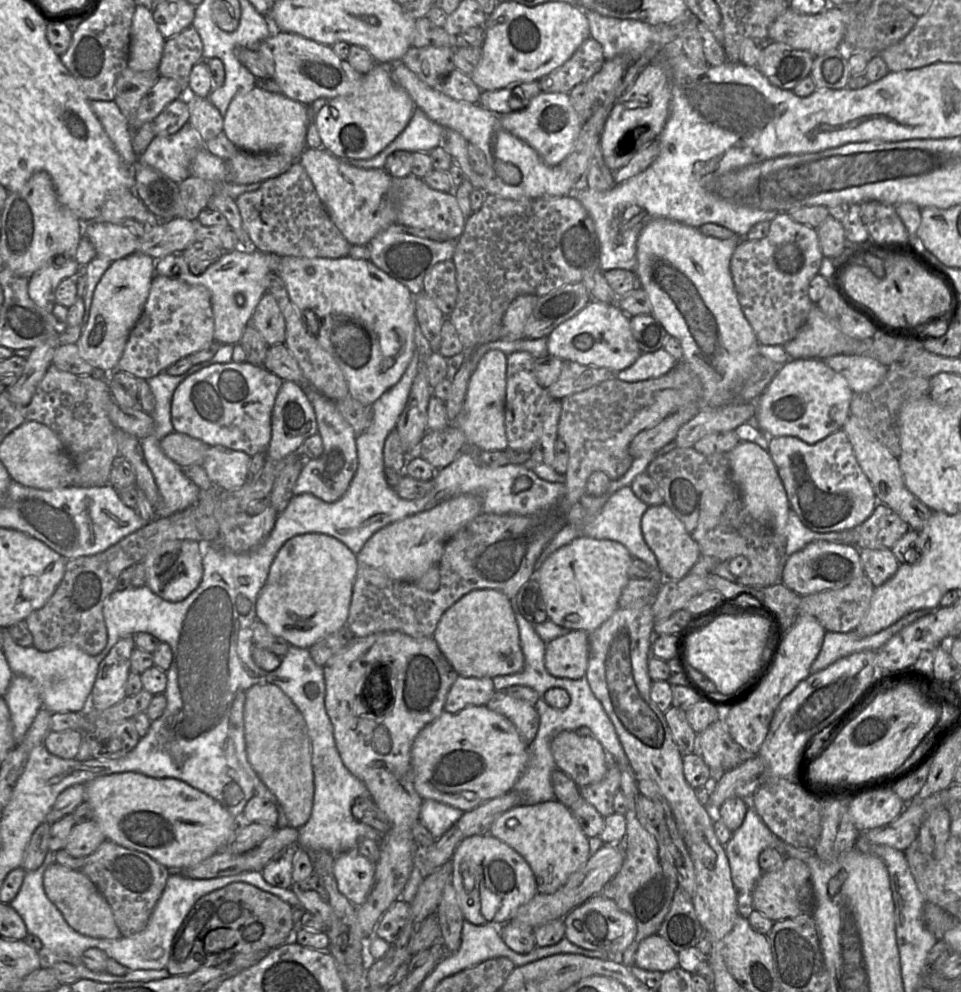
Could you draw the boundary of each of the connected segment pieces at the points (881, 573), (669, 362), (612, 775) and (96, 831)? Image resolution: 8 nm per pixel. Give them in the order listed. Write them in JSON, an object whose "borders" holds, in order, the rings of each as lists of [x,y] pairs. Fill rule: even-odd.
{"borders":[[[[859,549],[864,574],[874,588],[889,580],[897,571],[899,563],[891,549]]],[[[661,347],[654,352],[642,353],[631,366],[615,373],[615,376],[626,382],[659,378],[672,370],[679,362]]],[[[606,751],[607,772],[597,783],[579,787],[580,796],[592,804],[596,810],[607,817],[614,813],[613,800],[620,790],[621,770],[613,756]]],[[[94,820],[75,824],[64,846],[73,857],[86,857],[93,853],[106,839]]]]}

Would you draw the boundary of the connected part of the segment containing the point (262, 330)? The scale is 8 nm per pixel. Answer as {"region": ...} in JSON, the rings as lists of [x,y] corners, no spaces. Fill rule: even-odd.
{"region":[[[264,293],[255,310],[250,324],[259,332],[268,346],[285,341],[285,321],[274,297]]]}

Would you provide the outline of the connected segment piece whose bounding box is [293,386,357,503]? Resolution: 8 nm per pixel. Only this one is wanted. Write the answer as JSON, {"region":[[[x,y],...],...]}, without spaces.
{"region":[[[311,386],[306,387],[305,394],[315,412],[317,433],[322,438],[323,451],[317,458],[305,459],[293,486],[293,496],[309,493],[325,502],[335,502],[345,494],[357,470],[356,434],[343,418],[334,401]]]}

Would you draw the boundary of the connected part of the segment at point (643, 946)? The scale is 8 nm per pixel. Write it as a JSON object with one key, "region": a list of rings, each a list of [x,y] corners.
{"region":[[[654,934],[639,943],[633,965],[665,973],[678,966],[678,955],[662,937]]]}

